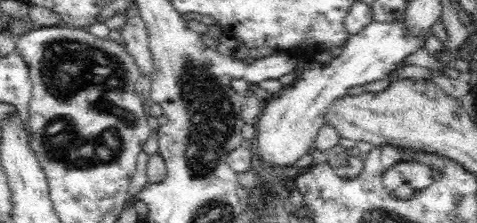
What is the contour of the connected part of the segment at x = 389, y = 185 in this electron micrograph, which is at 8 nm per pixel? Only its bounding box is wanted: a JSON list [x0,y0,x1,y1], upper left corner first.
[382,160,434,200]

